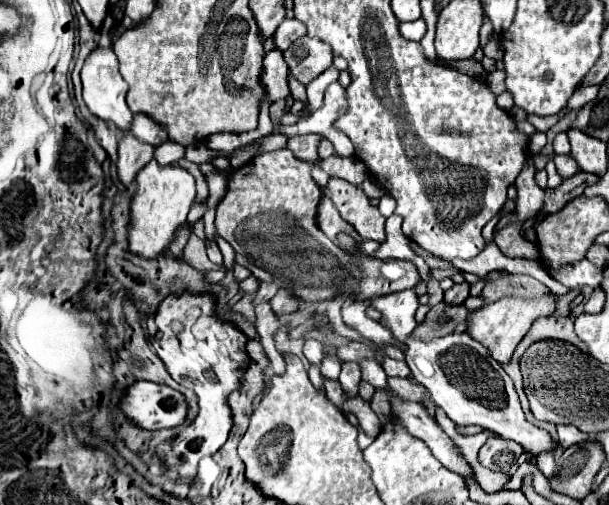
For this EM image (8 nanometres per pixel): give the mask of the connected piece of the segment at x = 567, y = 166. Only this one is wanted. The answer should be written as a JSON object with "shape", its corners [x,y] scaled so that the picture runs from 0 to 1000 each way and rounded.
{"shape":[[[911,307],[908,323],[911,323],[911,331],[915,331],[915,343],[918,343],[924,354],[931,354],[931,350],[938,350],[938,347],[944,347],[944,343],[951,339],[951,331],[947,331],[947,323],[941,319],[938,307]]]}

